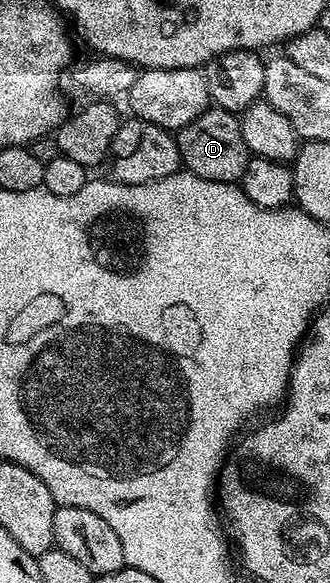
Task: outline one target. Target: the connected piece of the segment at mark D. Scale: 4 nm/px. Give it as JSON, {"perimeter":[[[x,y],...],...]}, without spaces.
{"perimeter":[[[211,107],[204,110],[192,123],[177,130],[176,140],[183,166],[205,181],[237,182],[244,175],[244,167],[248,167],[252,156],[244,143],[241,120],[227,109]]]}

